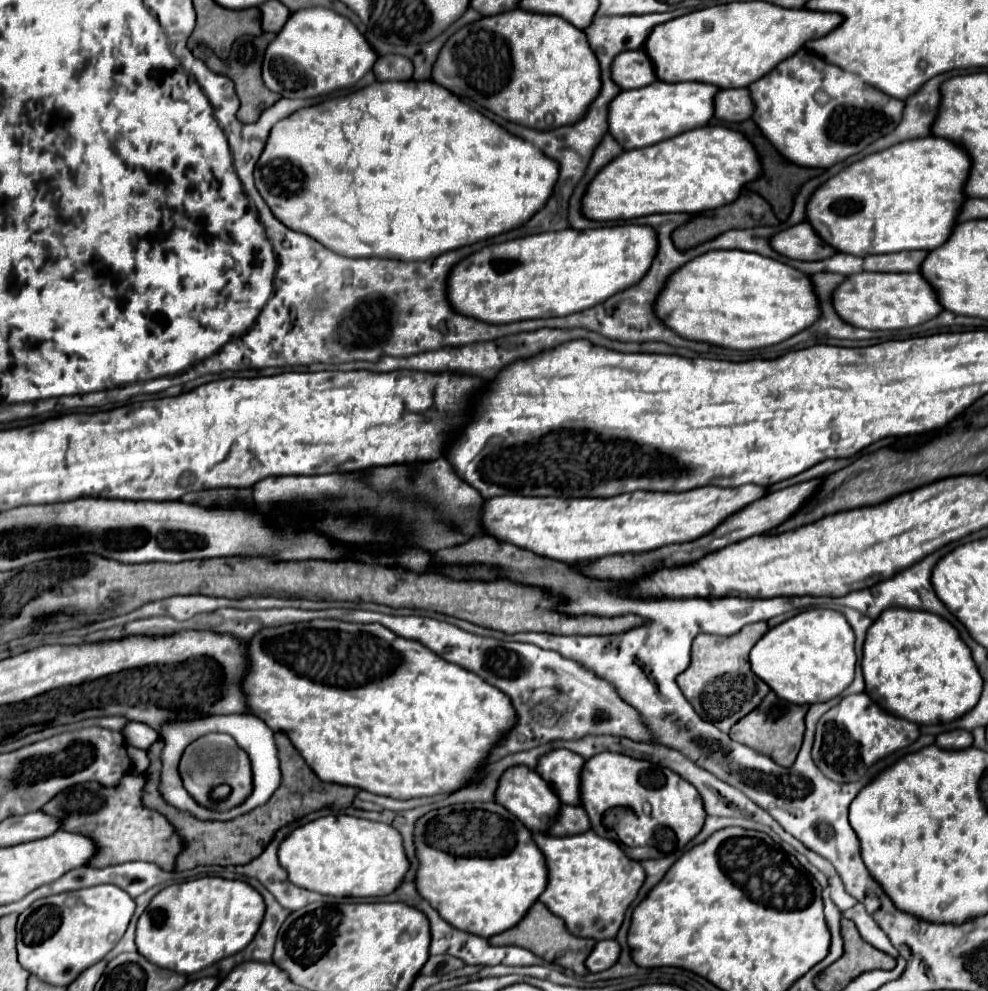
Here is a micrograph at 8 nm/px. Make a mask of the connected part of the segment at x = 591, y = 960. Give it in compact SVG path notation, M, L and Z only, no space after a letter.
M601 940L595 944L593 952L587 956L585 966L589 972L601 972L613 966L619 958L619 944L615 940Z

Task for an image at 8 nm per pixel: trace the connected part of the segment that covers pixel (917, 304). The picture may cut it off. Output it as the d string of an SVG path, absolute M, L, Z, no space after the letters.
M919 272L853 274L835 290L833 306L847 324L867 330L911 328L929 322L943 312L935 288Z

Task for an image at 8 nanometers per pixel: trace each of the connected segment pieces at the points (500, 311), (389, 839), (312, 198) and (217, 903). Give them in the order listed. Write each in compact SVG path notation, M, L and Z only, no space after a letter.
M639 224L593 230L567 228L525 236L485 246L459 262L449 276L449 298L457 312L493 324L567 316L593 308L617 290L637 284L649 270L655 252L655 230Z
M323 816L295 828L277 850L289 882L305 890L327 896L385 896L391 894L405 876L409 862L403 852L401 834L387 824L355 816Z
M373 82L367 88L361 88L349 96L331 98L317 106L309 106L303 110L293 112L289 118L279 120L267 140L267 146L257 162L255 168L255 186L271 212L277 220L281 220L285 226L293 228L295 232L303 232L317 242L321 242L325 248L349 256L349 258L387 258L387 260L403 260L403 262L425 262L429 258L437 258L445 252L499 236L503 232L515 230L523 226L531 216L545 206L549 200L549 194L553 194L553 186L559 178L559 164L551 158L545 158L537 146L531 142L509 134L503 126L495 124L469 104L465 104L461 98L457 98L453 92L445 90L443 86L437 86L435 82Z
M199 878L183 884L171 884L163 888L151 900L147 910L141 914L137 922L135 944L139 954L145 954L145 958L149 958L149 962L153 962L155 966L165 966L167 970L173 970L177 974L193 974L245 950L245 946L249 946L249 942L255 938L261 926L263 912L265 912L263 896L241 880Z

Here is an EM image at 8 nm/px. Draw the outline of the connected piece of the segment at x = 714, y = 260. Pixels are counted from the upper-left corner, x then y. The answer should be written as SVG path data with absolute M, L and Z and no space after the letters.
M713 250L679 268L657 298L657 316L679 336L733 350L779 344L821 318L809 274L743 250Z

